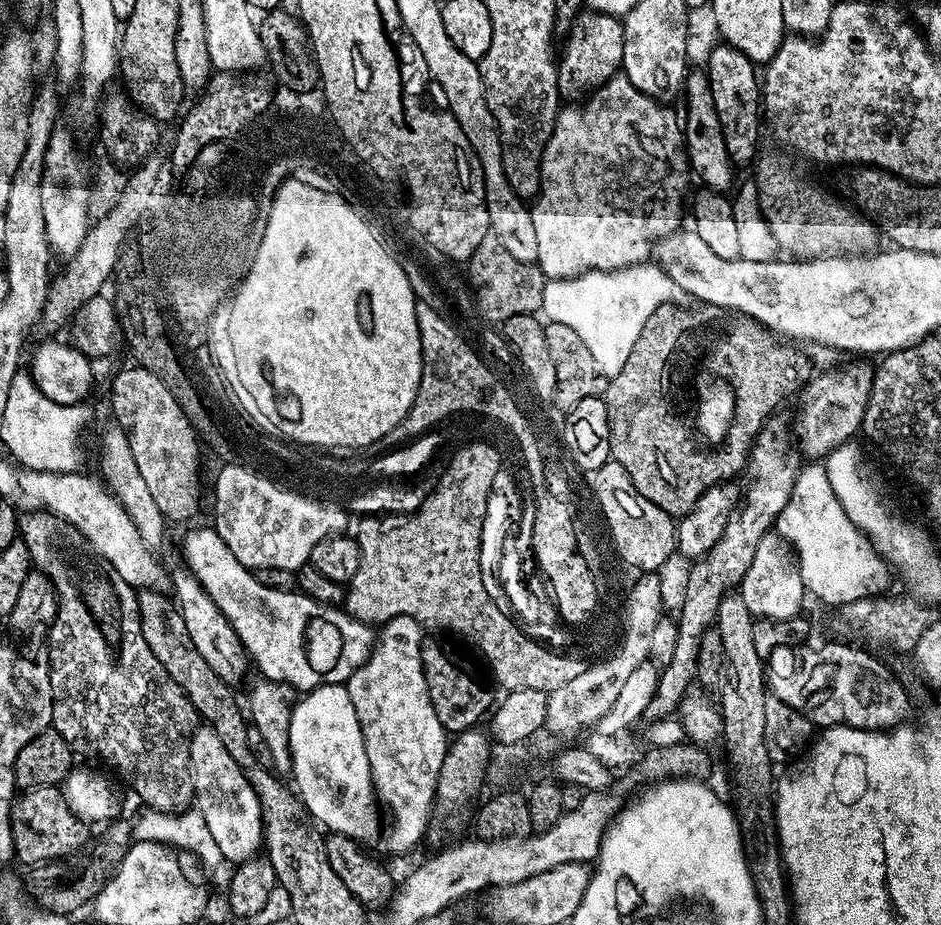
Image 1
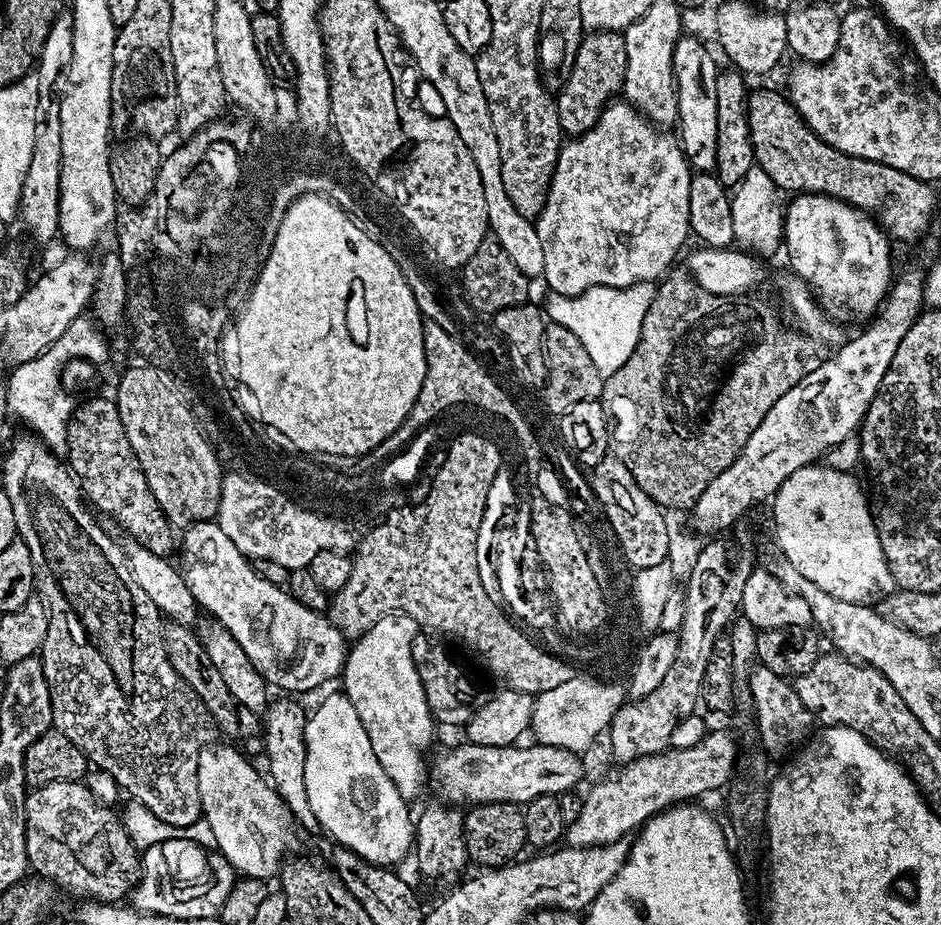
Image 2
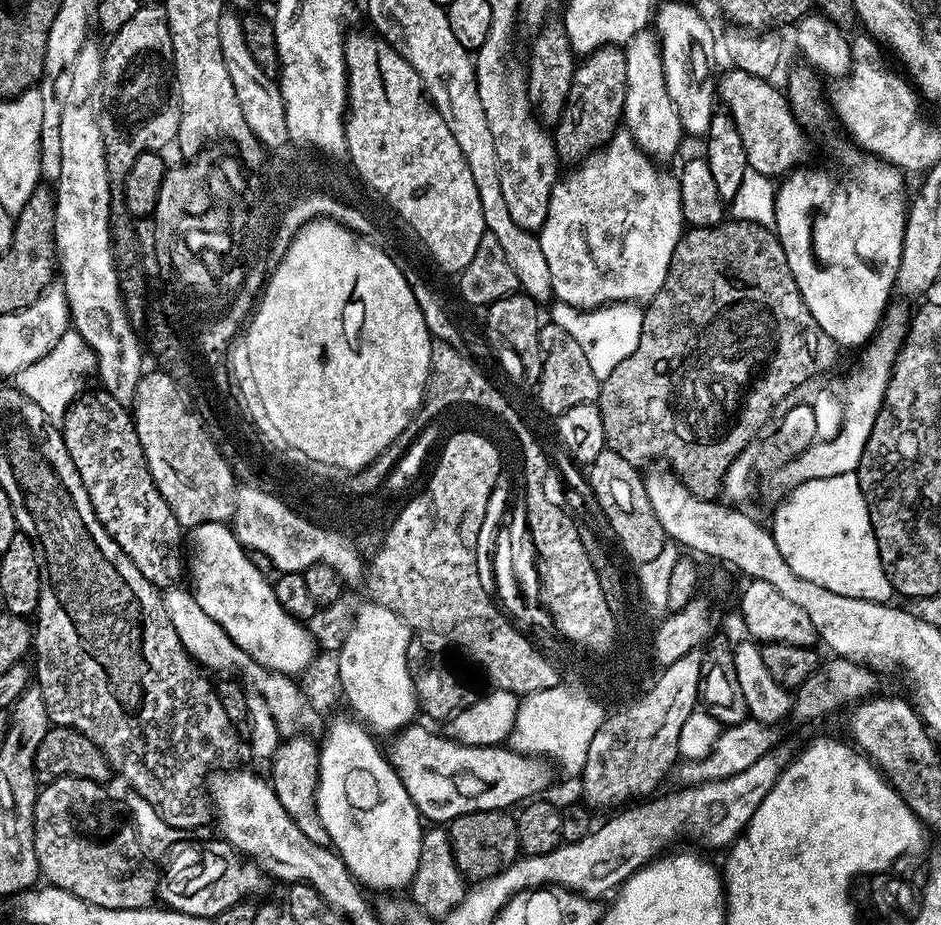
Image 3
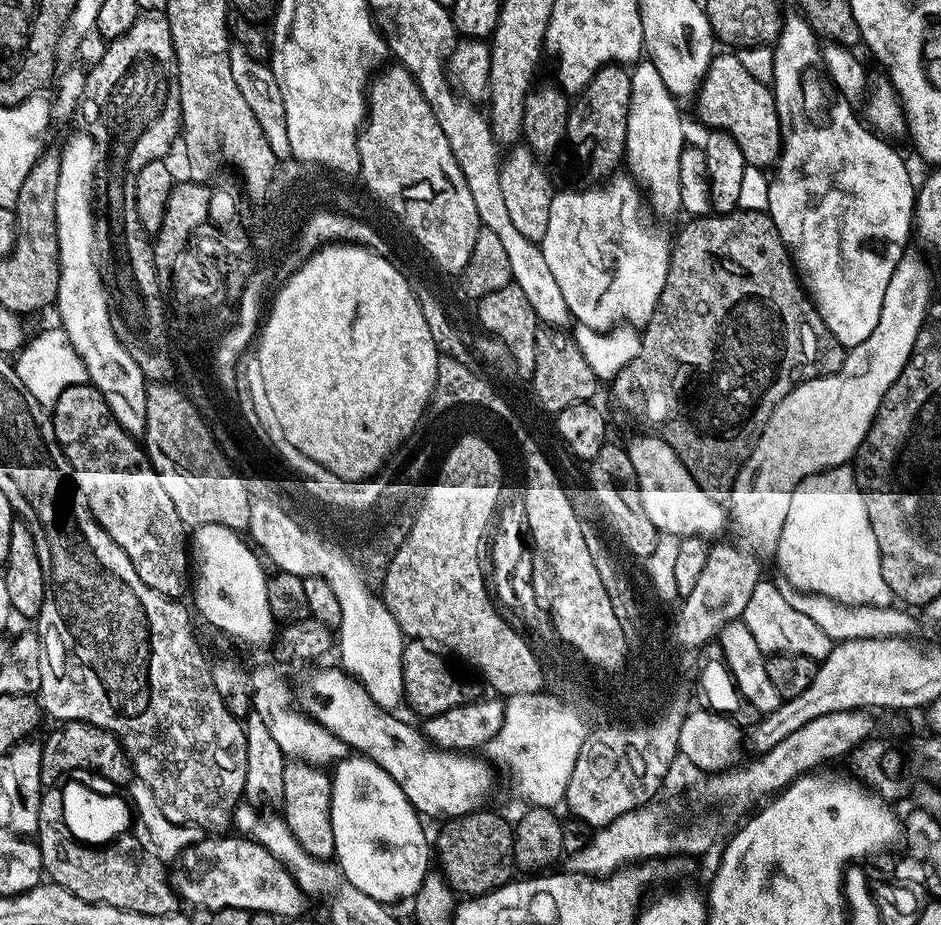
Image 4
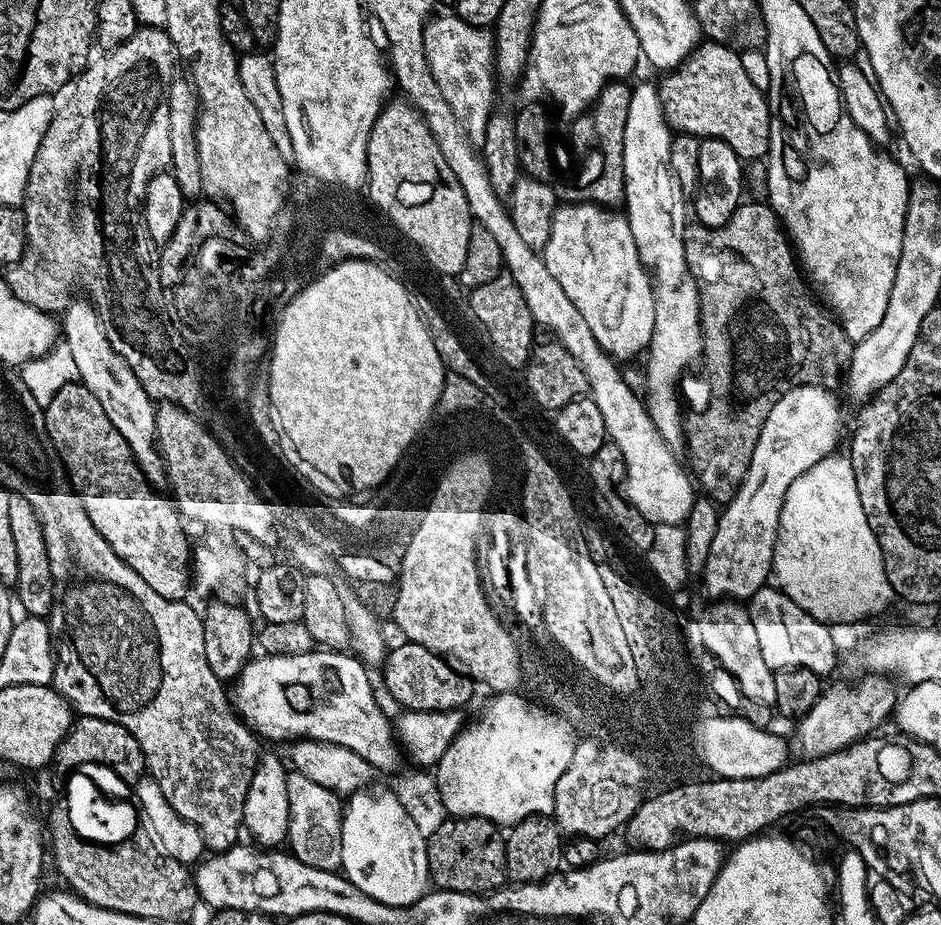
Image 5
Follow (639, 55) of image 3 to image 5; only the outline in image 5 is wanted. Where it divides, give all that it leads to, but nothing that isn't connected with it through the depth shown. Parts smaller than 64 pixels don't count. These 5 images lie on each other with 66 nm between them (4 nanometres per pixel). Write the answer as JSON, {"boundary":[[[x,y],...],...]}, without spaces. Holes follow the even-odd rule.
{"boundary":[[[655,83],[653,84],[636,84],[632,89],[632,97],[630,98],[630,111],[626,118],[626,138],[622,138],[622,158],[624,159],[624,202],[623,207],[628,208],[626,211],[626,219],[630,226],[630,234],[634,234],[634,242],[638,246],[640,254],[640,261],[644,267],[648,269],[653,281],[654,291],[656,294],[656,313],[654,314],[654,334],[652,341],[648,343],[646,349],[646,357],[648,356],[648,396],[646,392],[646,407],[650,418],[654,422],[654,426],[658,430],[658,434],[664,440],[669,448],[676,450],[685,443],[684,438],[684,417],[686,415],[685,409],[682,407],[681,397],[681,379],[689,370],[688,367],[692,363],[701,359],[704,351],[704,333],[700,331],[700,295],[696,289],[696,279],[692,276],[692,269],[689,268],[686,254],[683,250],[683,232],[686,225],[686,218],[684,218],[684,200],[686,200],[686,193],[682,190],[682,186],[678,182],[678,178],[674,178],[674,170],[670,166],[670,148],[672,146],[673,129],[668,127],[668,119],[664,117],[664,110],[662,102],[660,101],[660,89]]]}

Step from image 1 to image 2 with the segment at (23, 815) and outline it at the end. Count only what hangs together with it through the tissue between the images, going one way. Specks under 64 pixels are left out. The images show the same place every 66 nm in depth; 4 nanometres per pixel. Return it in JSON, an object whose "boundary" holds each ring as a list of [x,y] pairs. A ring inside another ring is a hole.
{"boundary":[[[67,780],[66,782],[50,782],[46,786],[42,786],[41,788],[33,788],[31,791],[27,793],[24,797],[24,829],[26,830],[26,854],[28,855],[28,867],[31,869],[33,873],[37,876],[44,876],[45,879],[51,880],[53,884],[56,885],[57,889],[64,890],[64,888],[69,888],[70,891],[73,892],[76,896],[84,896],[80,898],[87,898],[89,901],[92,902],[120,902],[124,895],[131,893],[133,889],[135,889],[136,885],[140,883],[140,870],[142,867],[142,856],[135,845],[132,844],[131,838],[128,837],[126,829],[122,826],[116,826],[116,828],[112,828],[112,811],[111,807],[105,806],[100,803],[99,800],[93,796],[92,792],[88,789],[87,783],[84,782],[77,782],[75,780]]]}

